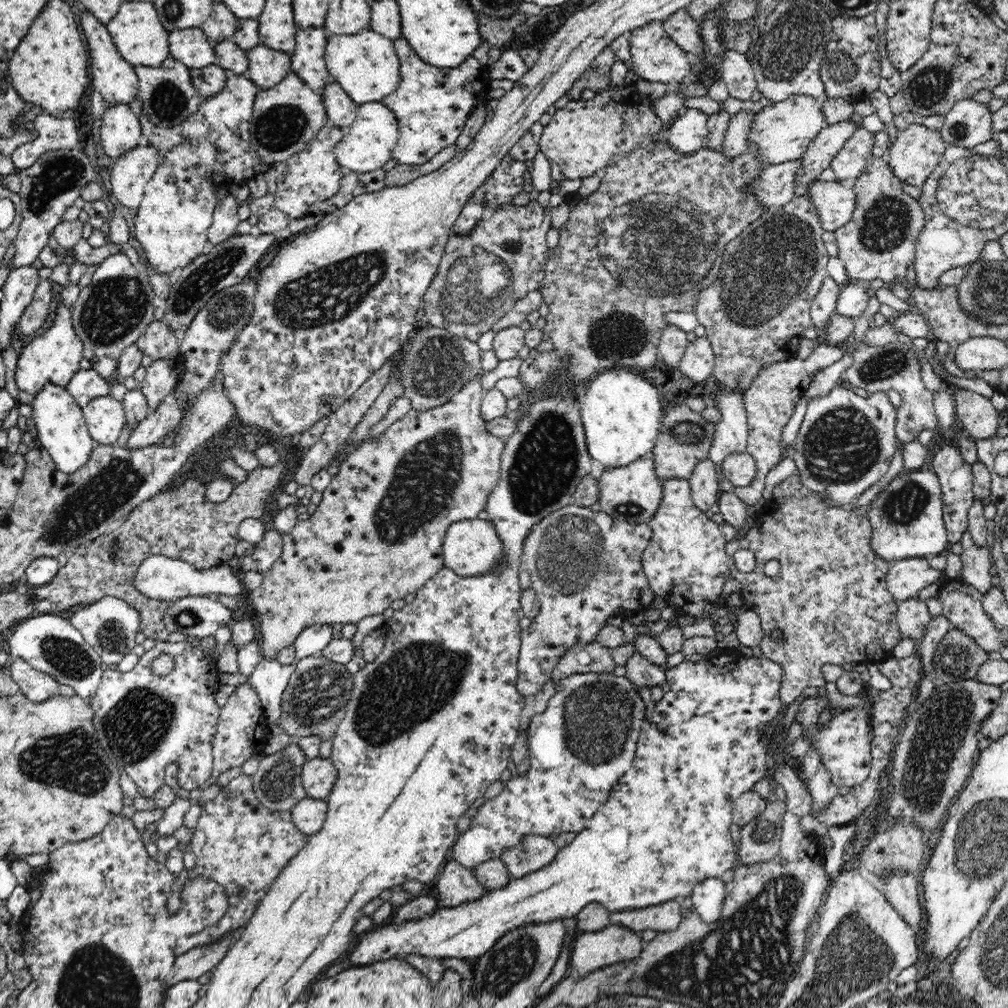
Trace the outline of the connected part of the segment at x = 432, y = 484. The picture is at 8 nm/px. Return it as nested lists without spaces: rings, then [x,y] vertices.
[[[481,375],[471,378],[447,403],[427,411],[417,411],[412,408],[406,416],[396,420],[379,437],[360,442],[355,450],[345,455],[342,463],[332,474],[332,482],[322,492],[322,500],[317,505],[315,512],[305,519],[300,519],[290,532],[283,535],[282,557],[278,558],[263,574],[262,585],[246,595],[248,605],[260,616],[260,638],[262,639],[260,648],[263,658],[276,659],[282,648],[292,645],[303,630],[310,626],[336,623],[356,625],[366,616],[383,613],[395,600],[404,599],[408,594],[415,594],[421,590],[428,580],[445,568],[442,544],[444,544],[444,536],[446,536],[448,527],[459,520],[480,518],[486,508],[490,492],[500,480],[500,456],[504,452],[505,438],[492,435],[484,425],[485,420],[482,419],[482,411],[480,411],[485,394],[480,381]]]

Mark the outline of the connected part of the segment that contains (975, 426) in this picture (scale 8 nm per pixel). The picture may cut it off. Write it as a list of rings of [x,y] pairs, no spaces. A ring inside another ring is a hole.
[[[950,388],[953,394],[956,417],[962,424],[962,432],[970,438],[984,439],[996,436],[998,413],[989,398],[964,388]]]

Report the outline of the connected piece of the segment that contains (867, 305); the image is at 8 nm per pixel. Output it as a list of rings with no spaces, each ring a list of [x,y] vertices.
[[[850,283],[841,289],[836,302],[836,310],[834,313],[840,315],[858,318],[864,312],[871,312],[874,309],[874,304],[870,301],[873,295],[872,290],[868,290],[867,286],[864,288],[862,284]]]

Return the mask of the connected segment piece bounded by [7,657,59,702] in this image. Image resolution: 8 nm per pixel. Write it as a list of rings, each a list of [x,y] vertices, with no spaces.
[[[10,658],[7,671],[17,682],[19,691],[31,702],[44,702],[52,696],[59,695],[59,682],[54,679],[54,676],[34,669],[24,659]]]

